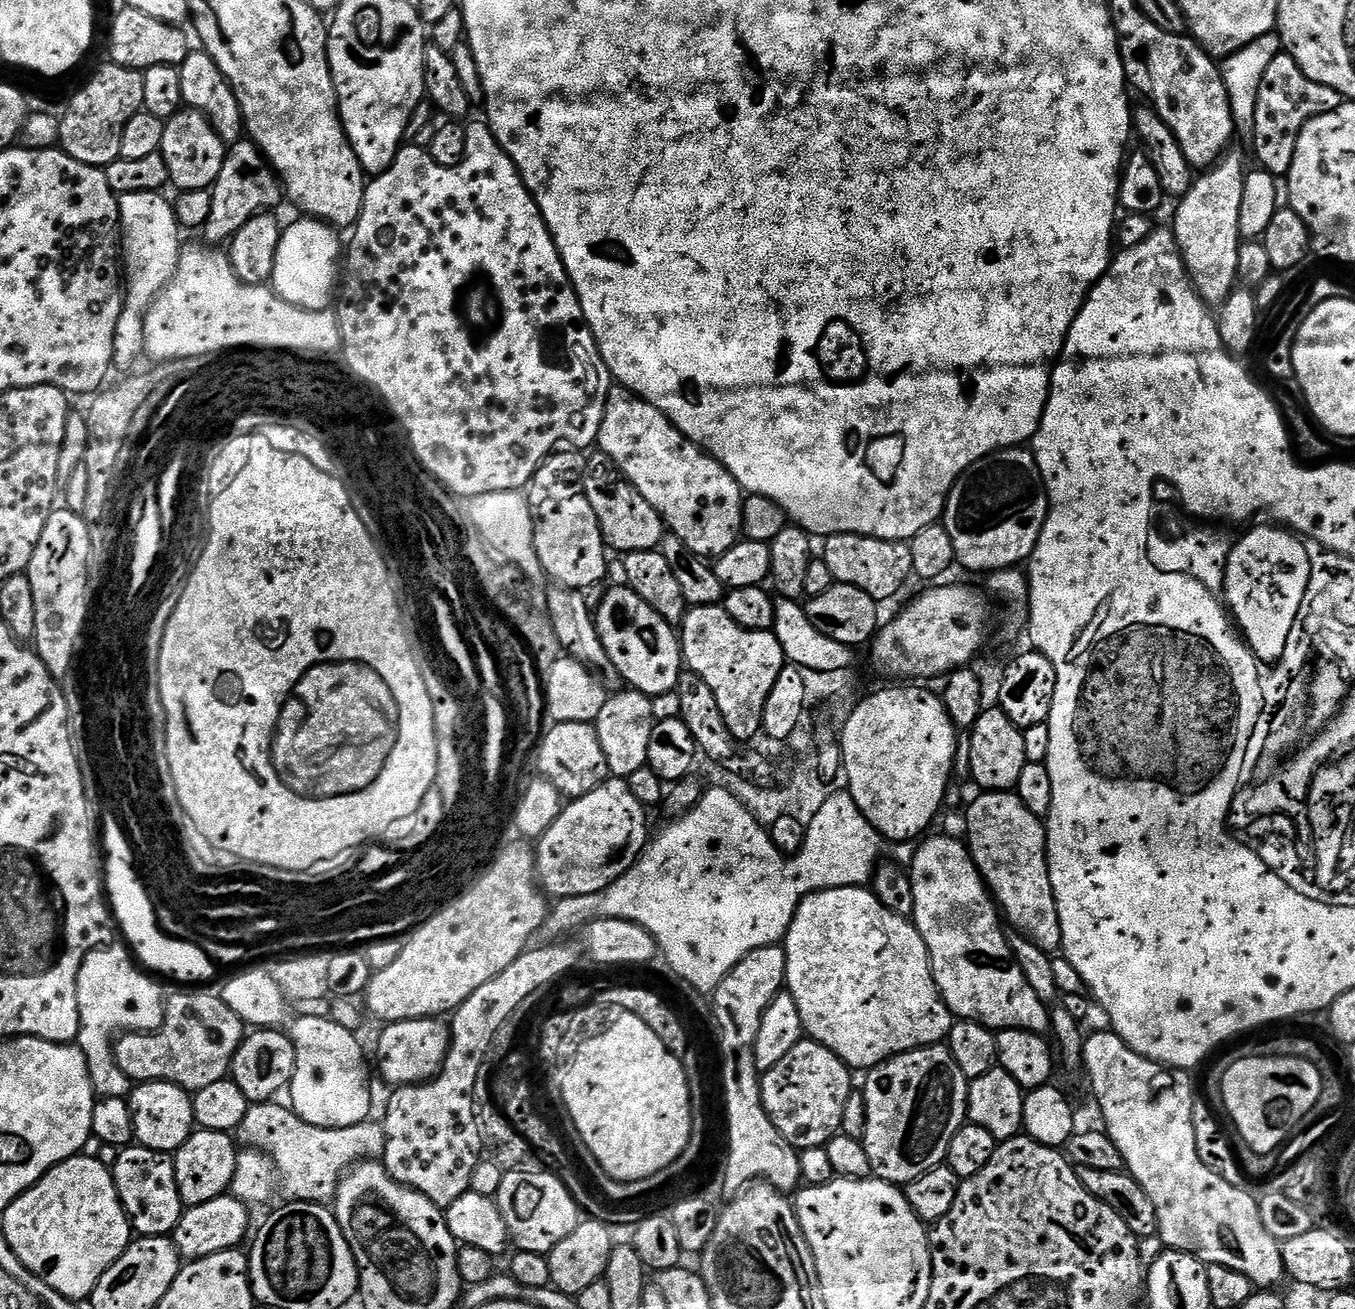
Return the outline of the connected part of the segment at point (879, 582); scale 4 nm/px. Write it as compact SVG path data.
M838 534L837 536L829 536L823 541L824 552L822 558L826 562L826 566L830 566L830 574L833 581L837 584L845 584L846 586L858 586L858 590L870 594L870 598L874 598L878 602L884 600L892 600L904 588L904 583L909 579L913 579L912 559L910 558L910 543L902 540L883 540L882 538L870 538L862 534Z

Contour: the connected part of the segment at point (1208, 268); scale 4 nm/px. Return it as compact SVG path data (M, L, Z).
M1232 150L1227 154L1220 157L1211 168L1201 171L1199 175L1195 177L1192 181L1192 188L1184 196L1179 197L1178 203L1180 204L1176 208L1176 217L1172 220L1172 225L1170 225L1170 231L1173 236L1176 237L1176 247L1180 250L1180 257L1184 260L1184 269L1188 272L1189 278L1192 280L1193 286L1196 287L1196 293L1204 300L1204 303L1209 306L1222 306L1230 298L1230 294L1235 292L1238 287L1238 258L1240 245L1242 243L1242 237L1240 231L1238 230L1238 213L1240 207L1242 207L1242 186L1244 185L1244 177L1246 175L1246 167L1244 168L1245 157L1241 155L1239 151Z

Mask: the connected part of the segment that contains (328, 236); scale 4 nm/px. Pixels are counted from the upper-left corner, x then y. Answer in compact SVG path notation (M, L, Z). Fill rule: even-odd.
M299 218L280 233L278 254L274 258L273 279L270 287L283 300L300 302L306 299L319 300L319 305L328 306L334 300L332 275L336 272L336 263L342 260L342 244L337 229L322 220ZM280 279L280 280L279 280ZM332 300L332 301L331 301ZM330 303L330 304L328 304Z

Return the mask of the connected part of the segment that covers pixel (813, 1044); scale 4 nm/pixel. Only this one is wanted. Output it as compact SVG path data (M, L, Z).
M805 1038L778 1062L770 1071L763 1073L760 1078L760 1101L778 1134L786 1138L793 1148L823 1148L833 1136L841 1131L842 1110L846 1110L846 1098L850 1098L854 1091L852 1085L853 1073L847 1064L843 1064L832 1051L822 1046L818 1041Z

